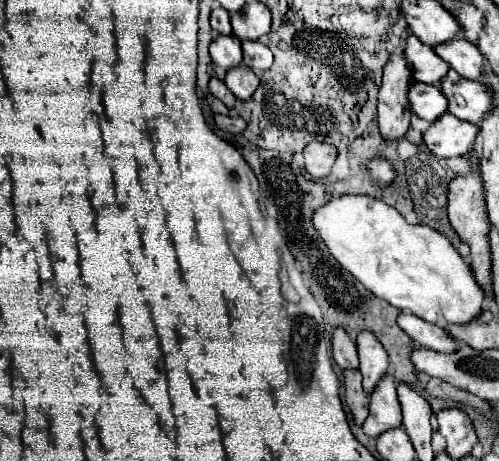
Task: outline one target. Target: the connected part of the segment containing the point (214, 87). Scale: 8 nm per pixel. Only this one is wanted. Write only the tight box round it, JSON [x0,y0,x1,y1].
[209,77,235,109]

